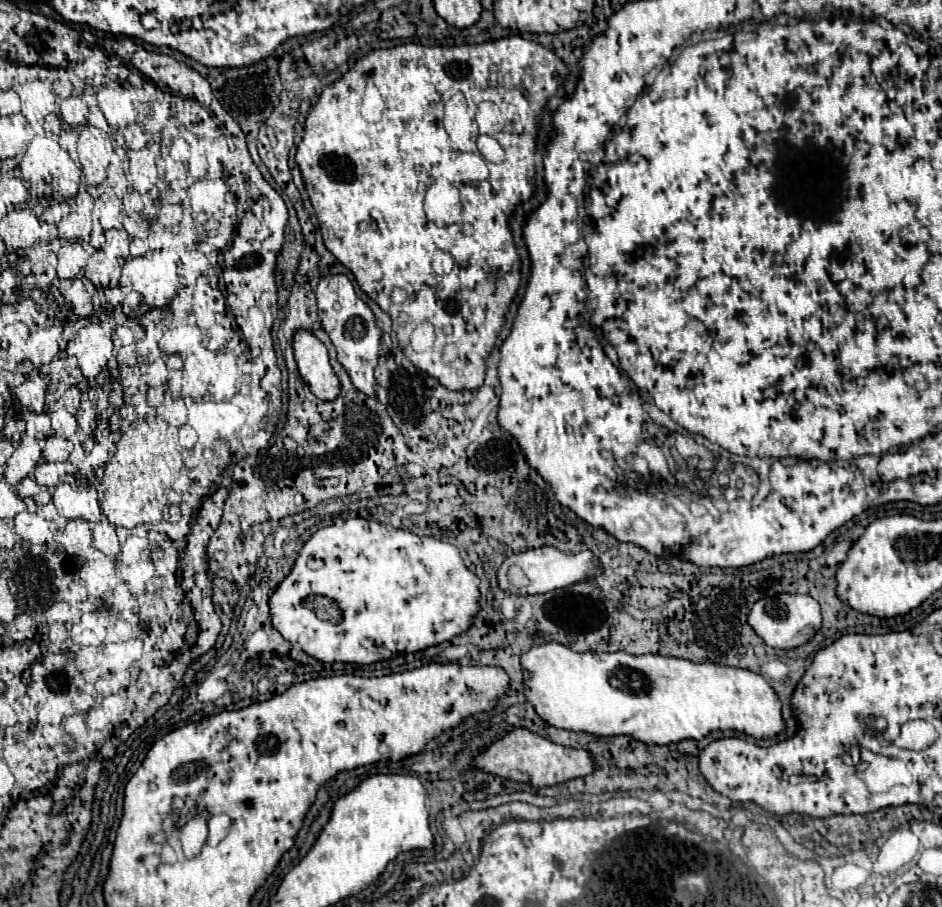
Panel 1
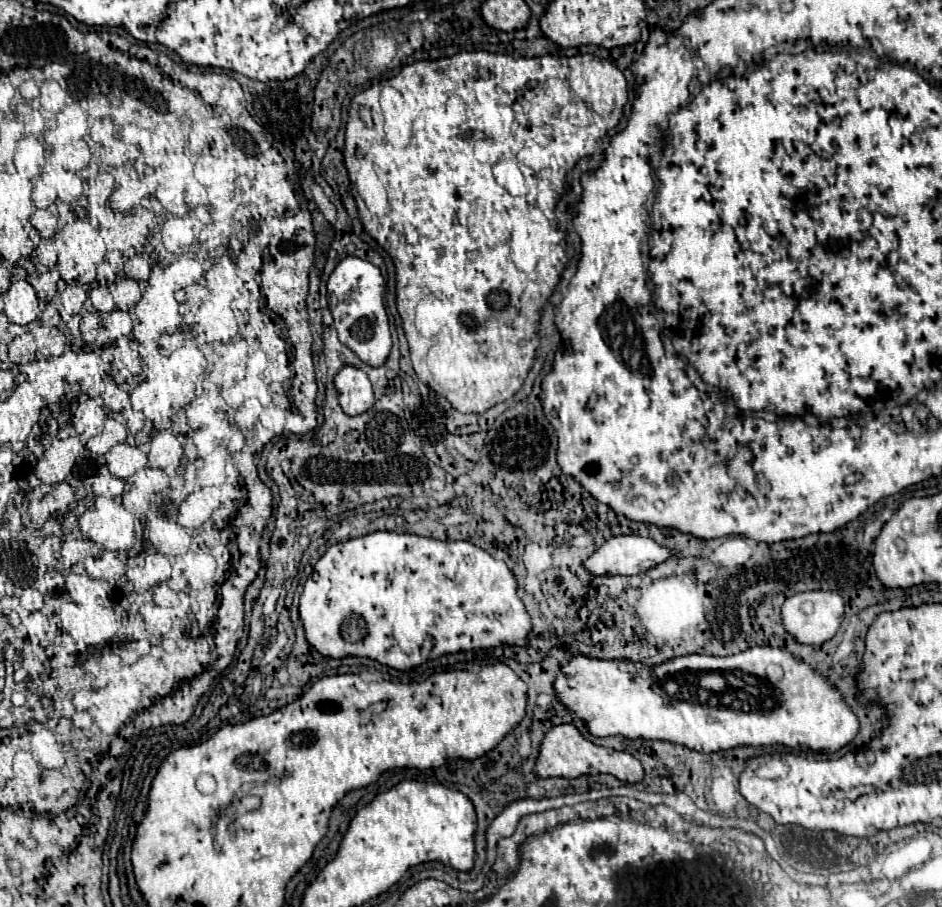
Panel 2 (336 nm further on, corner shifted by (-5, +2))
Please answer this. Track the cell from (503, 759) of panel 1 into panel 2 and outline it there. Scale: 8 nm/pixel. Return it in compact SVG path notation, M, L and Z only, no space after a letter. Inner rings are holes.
M557 725L545 735L537 763L535 763L535 773L539 777L567 777L567 779L575 779L581 775L593 775L593 773L609 773L625 783L639 783L643 781L643 775L645 775L641 761L635 759L631 753L599 747L591 743L589 739L585 739L577 731L575 725Z

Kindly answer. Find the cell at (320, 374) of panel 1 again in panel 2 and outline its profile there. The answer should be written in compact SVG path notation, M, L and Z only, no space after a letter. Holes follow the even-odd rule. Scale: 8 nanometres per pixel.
M343 367L335 377L335 387L339 391L339 403L347 415L367 413L375 403L371 381L357 367Z

